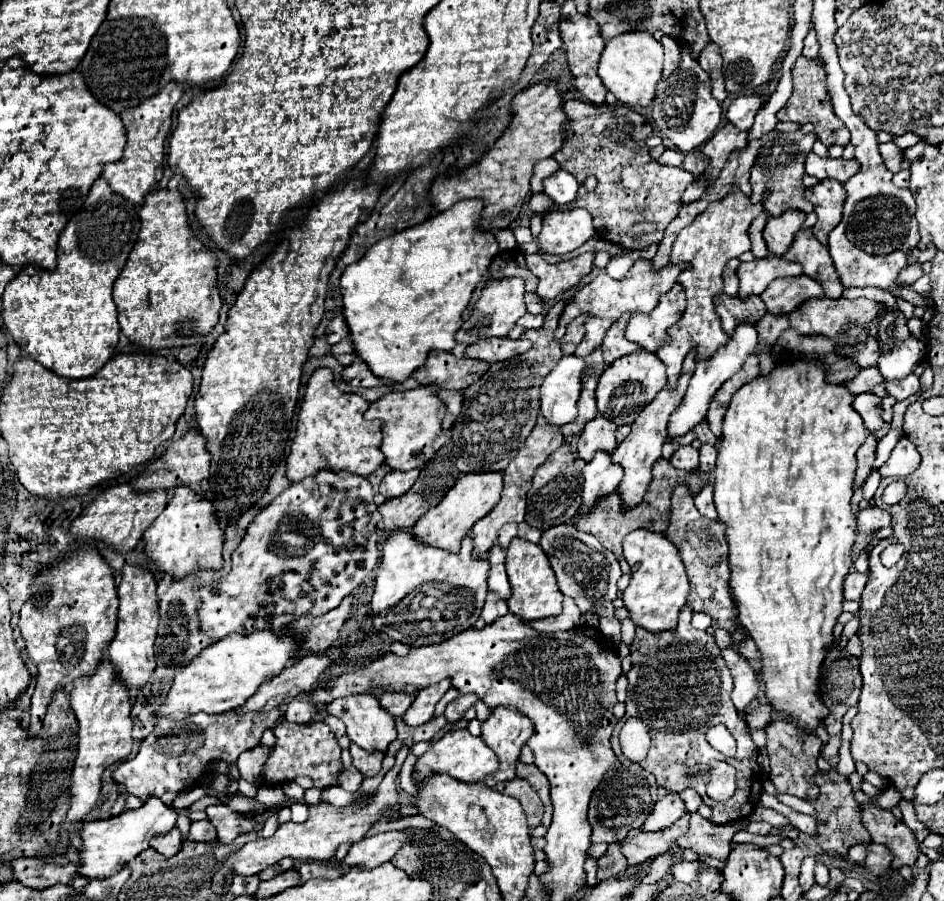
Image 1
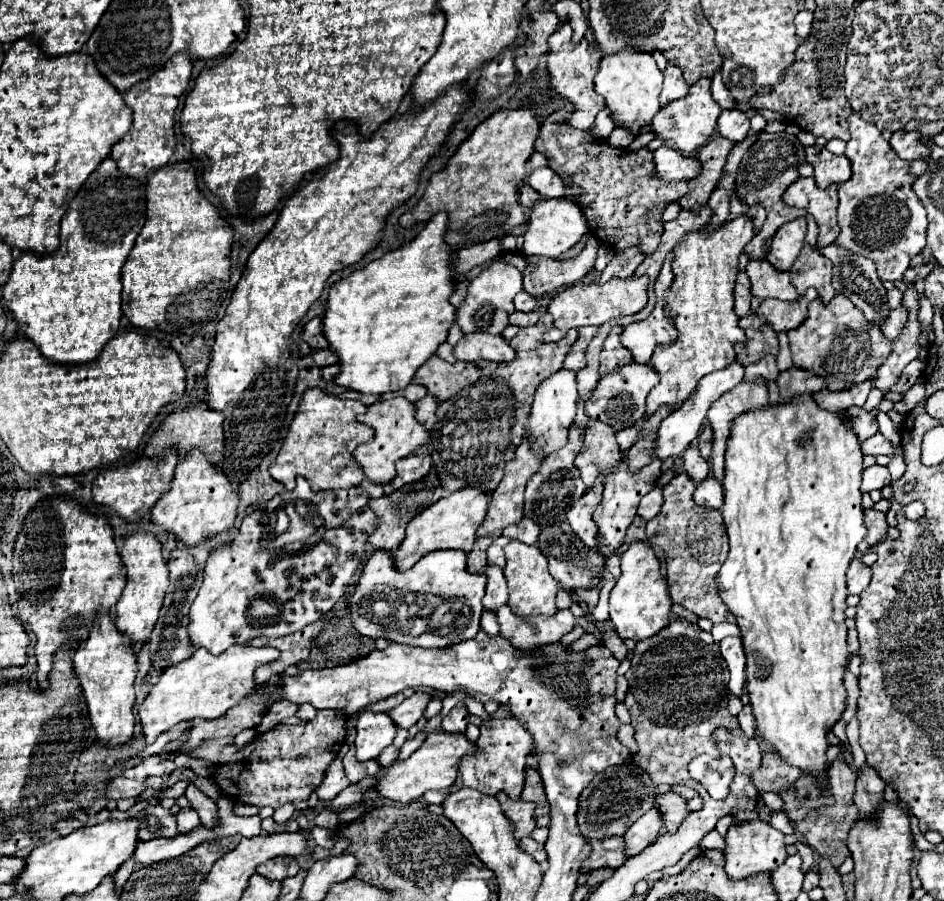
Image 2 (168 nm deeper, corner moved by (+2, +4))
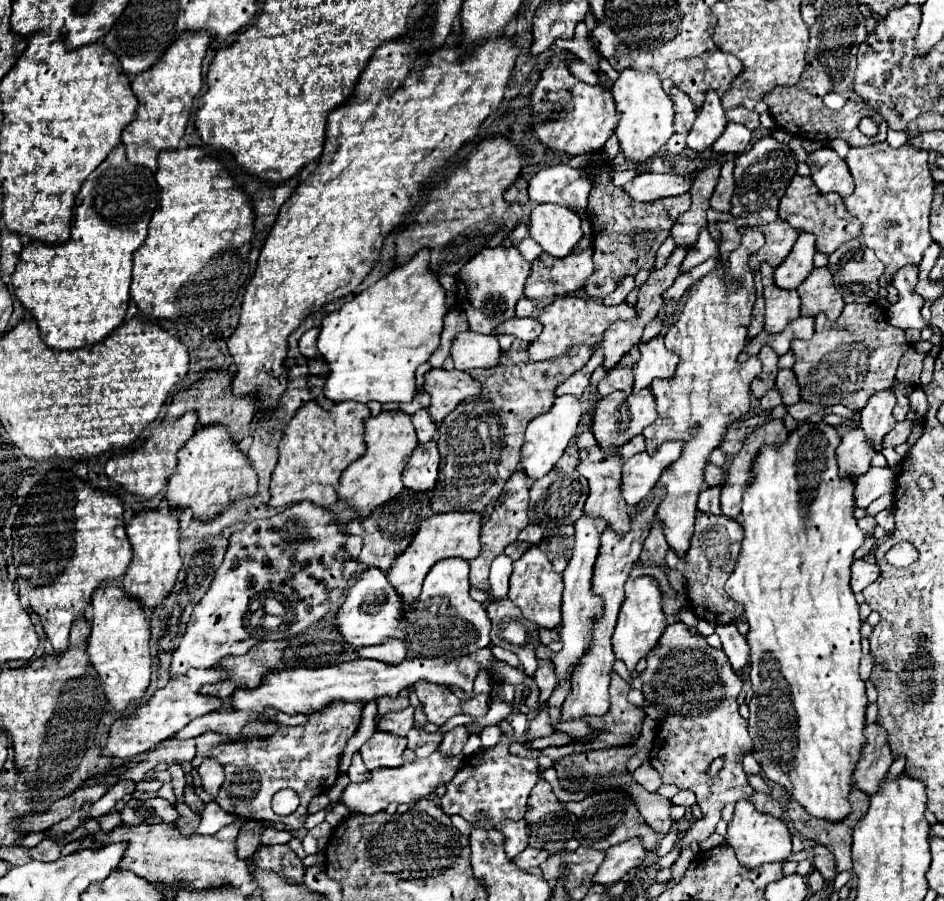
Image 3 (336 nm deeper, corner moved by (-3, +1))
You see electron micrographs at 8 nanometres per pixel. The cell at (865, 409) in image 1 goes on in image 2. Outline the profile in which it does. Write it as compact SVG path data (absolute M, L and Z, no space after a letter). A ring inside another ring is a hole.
M853 408L853 410L847 410L843 416L845 416L845 422L853 428L855 436L859 438L859 442L865 442L867 438L875 436L877 430L879 430L873 412L867 412L865 408Z

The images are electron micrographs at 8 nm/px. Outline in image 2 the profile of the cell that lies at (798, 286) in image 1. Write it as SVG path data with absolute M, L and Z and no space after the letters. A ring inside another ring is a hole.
M809 288L805 296L801 296L797 302L777 302L777 300L761 302L759 310L749 318L741 318L739 326L743 330L747 328L761 330L765 324L769 324L775 332L795 330L807 318L807 306L815 298L817 298L817 290Z

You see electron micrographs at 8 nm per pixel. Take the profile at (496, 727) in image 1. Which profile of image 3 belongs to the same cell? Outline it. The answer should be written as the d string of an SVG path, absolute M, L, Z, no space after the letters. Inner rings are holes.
M496 743L488 749L478 749L466 759L464 767L446 785L446 793L440 797L440 807L446 815L462 815L466 821L474 821L476 813L486 813L490 827L496 827L502 819L518 821L526 813L526 801L532 787L538 781L538 761L512 755L508 745Z

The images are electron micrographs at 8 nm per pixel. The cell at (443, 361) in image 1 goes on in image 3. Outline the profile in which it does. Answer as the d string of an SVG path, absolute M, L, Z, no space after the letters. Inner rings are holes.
M430 369L424 375L424 389L430 393L430 415L440 423L460 401L480 393L480 381L470 377L466 371Z

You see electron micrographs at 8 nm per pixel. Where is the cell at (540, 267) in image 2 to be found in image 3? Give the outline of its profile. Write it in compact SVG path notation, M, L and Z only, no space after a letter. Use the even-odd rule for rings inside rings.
M592 251L570 253L562 259L542 253L530 269L526 279L524 297L528 299L550 299L568 295L584 285L592 275Z

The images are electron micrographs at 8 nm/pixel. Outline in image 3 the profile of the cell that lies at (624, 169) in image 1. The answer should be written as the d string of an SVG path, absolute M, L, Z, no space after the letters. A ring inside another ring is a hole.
M588 165L586 173L592 179L588 219L592 223L594 239L594 273L586 279L586 293L600 301L614 291L620 277L636 275L640 269L654 269L656 251L668 237L670 225L674 225L678 213L690 209L690 193L652 203L638 203L624 189L612 185L610 165ZM644 231L654 231L656 239L644 239Z

